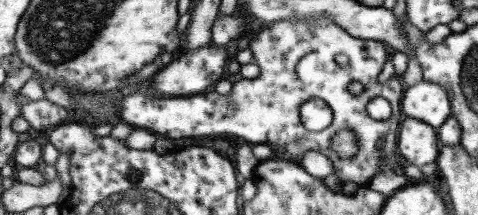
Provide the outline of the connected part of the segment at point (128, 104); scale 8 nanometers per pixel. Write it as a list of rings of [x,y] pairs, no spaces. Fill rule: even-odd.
[[[320,16],[316,20],[278,20],[274,24],[264,24],[260,32],[254,32],[248,48],[254,54],[260,76],[254,80],[242,78],[234,86],[234,92],[230,96],[210,90],[192,98],[166,98],[156,94],[148,86],[142,86],[124,98],[118,120],[136,128],[150,130],[158,138],[166,136],[176,144],[192,136],[202,138],[216,134],[234,134],[244,138],[248,144],[282,146],[286,148],[286,152],[292,154],[292,158],[296,158],[296,162],[300,162],[308,150],[316,150],[334,162],[336,176],[344,184],[358,182],[362,188],[370,184],[370,180],[382,170],[382,166],[390,164],[392,170],[398,166],[394,146],[398,142],[398,128],[402,124],[400,104],[406,88],[396,76],[386,82],[380,82],[378,78],[384,64],[392,58],[392,50],[388,44],[360,40],[348,34],[342,26],[330,22],[328,16]],[[338,54],[348,58],[346,68],[334,62]],[[350,82],[362,82],[364,92],[358,98],[348,92]],[[374,98],[390,100],[390,120],[374,120],[368,114],[368,104]],[[310,100],[326,100],[334,110],[334,124],[328,130],[310,132],[304,126],[302,106]],[[346,128],[354,130],[360,140],[360,152],[352,160],[342,160],[332,150],[334,136]],[[382,138],[386,140],[386,146],[380,152],[376,144]]]

